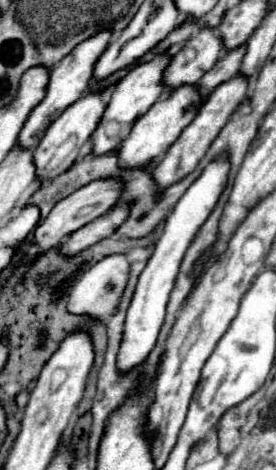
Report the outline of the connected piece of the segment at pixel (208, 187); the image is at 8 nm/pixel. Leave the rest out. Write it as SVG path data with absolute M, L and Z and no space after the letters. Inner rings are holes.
M215 159L213 163L209 163L205 167L205 171L201 173L201 177L187 189L187 193L179 199L179 203L175 205L173 213L169 215L167 223L165 223L165 231L159 237L159 241L155 243L155 251L153 257L147 261L135 295L131 299L131 305L127 309L127 321L125 321L125 333L123 333L123 343L119 349L119 357L117 357L117 365L121 371L129 371L131 367L135 367L137 363L145 361L149 351L153 349L159 329L163 325L163 317L165 317L165 305L169 299L169 293L175 285L175 277L181 265L181 259L187 251L187 247L191 245L193 237L197 235L199 227L205 223L205 219L209 217L209 213L213 211L225 181L227 181L227 171L229 171L229 161L227 159Z

